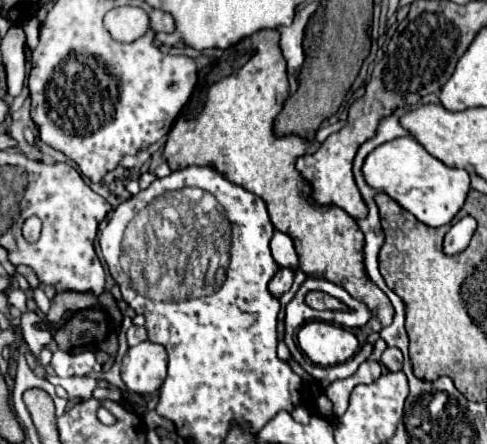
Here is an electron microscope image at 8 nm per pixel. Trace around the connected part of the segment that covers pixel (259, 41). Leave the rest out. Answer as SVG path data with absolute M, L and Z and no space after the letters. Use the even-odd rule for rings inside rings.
M261 29L241 43L223 51L223 69L213 69L215 83L207 87L207 99L203 111L195 119L177 119L173 129L169 131L163 147L163 157L171 171L185 169L192 165L213 167L217 173L227 177L231 183L259 195L265 205L273 227L281 233L287 233L293 239L295 251L299 255L299 269L307 277L327 279L335 285L343 285L343 289L365 303L371 311L371 319L367 323L367 331L381 331L393 321L393 305L387 295L365 275L363 267L363 233L357 227L355 219L349 217L339 207L323 207L311 201L311 185L301 177L295 169L297 157L305 155L307 141L297 135L275 137L273 135L273 119L279 115L285 99L289 97L289 81L287 81L287 65L279 49L279 31L277 29Z

